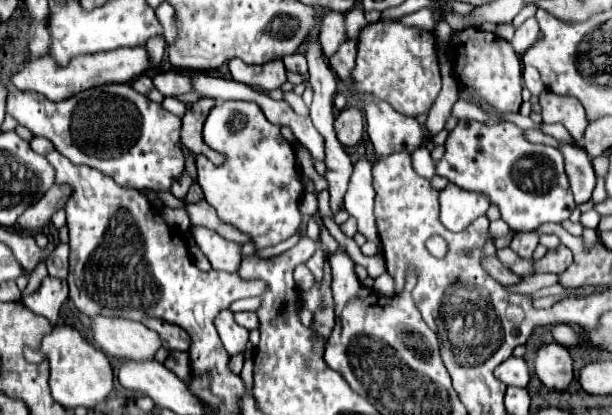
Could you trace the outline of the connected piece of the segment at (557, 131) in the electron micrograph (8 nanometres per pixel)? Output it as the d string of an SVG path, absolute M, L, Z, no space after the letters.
M542 123L541 131L543 131L543 133L545 133L547 135L554 137L555 139L559 140L560 142L577 145L579 148L581 148L585 151L584 147L582 145L580 145L580 143L577 143L577 141L575 141L571 137L569 132L565 129L565 127L563 125L561 125L561 123L556 123L556 124Z

